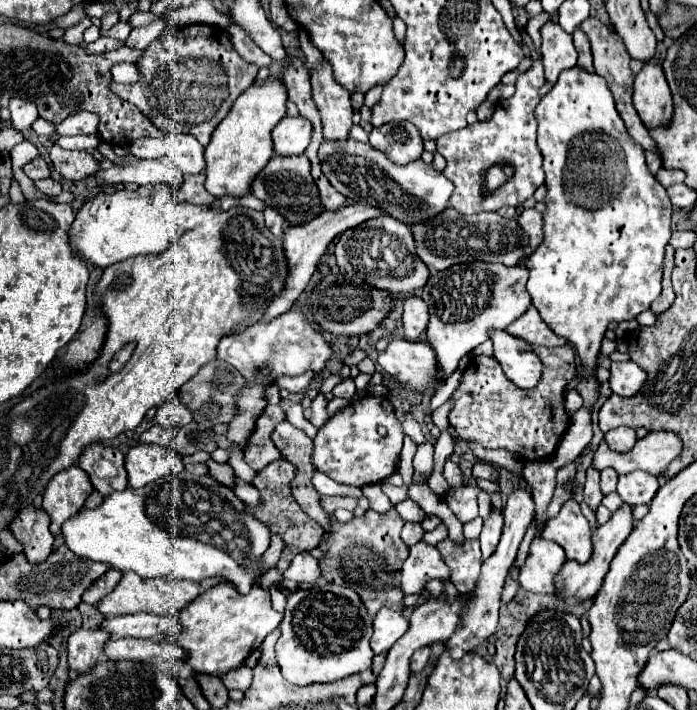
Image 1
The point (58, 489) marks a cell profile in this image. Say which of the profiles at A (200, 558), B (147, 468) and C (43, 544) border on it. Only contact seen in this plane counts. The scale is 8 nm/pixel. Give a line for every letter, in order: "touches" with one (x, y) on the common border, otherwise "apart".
A: touches (69, 518)
B: apart
C: touches (50, 521)

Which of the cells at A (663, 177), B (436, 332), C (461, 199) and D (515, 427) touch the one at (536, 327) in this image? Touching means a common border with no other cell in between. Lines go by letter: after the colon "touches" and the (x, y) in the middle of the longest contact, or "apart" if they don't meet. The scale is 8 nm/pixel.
A: apart
B: touches (518, 316)
C: apart
D: touches (550, 347)

